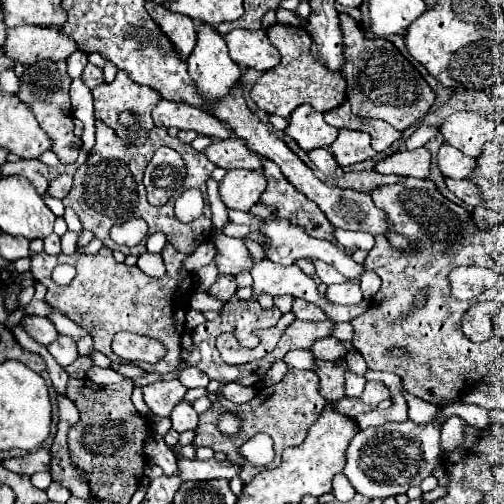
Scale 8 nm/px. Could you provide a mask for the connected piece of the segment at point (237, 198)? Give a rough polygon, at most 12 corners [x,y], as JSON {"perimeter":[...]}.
{"perimeter":[[227,170],[219,196],[247,212],[267,180],[255,170]]}

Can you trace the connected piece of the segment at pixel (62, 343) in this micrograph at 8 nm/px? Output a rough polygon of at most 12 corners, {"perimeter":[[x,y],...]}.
{"perimeter":[[57,336],[47,346],[59,366],[77,360],[75,342]]}

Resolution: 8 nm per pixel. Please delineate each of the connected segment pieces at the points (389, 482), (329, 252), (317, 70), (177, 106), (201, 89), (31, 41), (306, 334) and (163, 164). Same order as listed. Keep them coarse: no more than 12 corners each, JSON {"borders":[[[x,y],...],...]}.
{"borders":[[[385,422],[353,436],[349,484],[387,498],[441,464],[441,424]],[[287,218],[259,228],[267,260],[291,266],[299,258],[321,260],[347,278],[365,268],[329,240],[311,238]],[[301,26],[267,28],[281,64],[249,96],[289,118],[301,106],[329,112],[345,80],[311,54]],[[163,98],[153,108],[155,126],[229,138],[231,128],[213,114]],[[201,26],[189,76],[209,104],[241,78],[225,40]],[[9,28],[3,54],[23,66],[59,62],[77,44],[57,28]],[[291,322],[265,366],[295,348],[309,350],[333,330],[325,322]],[[159,148],[145,170],[147,200],[163,206],[187,174],[183,158]]]}

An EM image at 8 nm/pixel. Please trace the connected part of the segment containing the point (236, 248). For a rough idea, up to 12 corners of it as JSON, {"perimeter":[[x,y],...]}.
{"perimeter":[[219,236],[221,274],[251,272],[251,252],[243,240]]}

